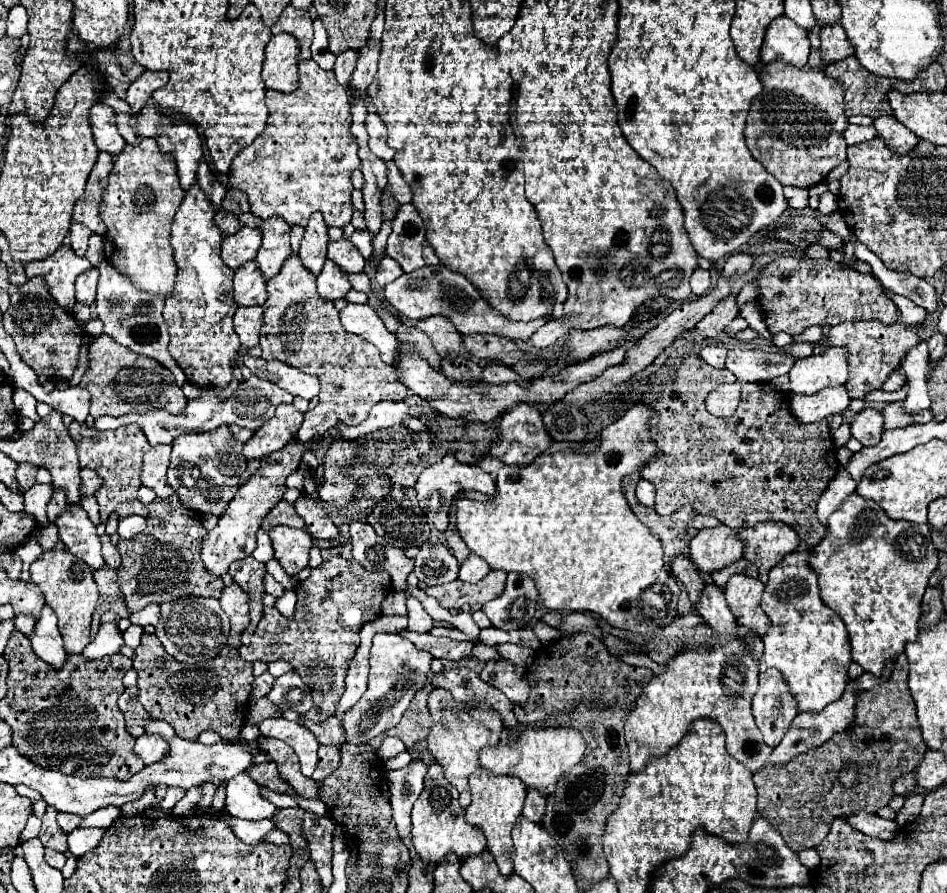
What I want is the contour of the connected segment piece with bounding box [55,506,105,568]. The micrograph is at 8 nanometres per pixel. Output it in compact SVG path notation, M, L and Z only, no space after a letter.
M65 508L65 512L61 512L55 520L55 526L59 530L61 542L73 556L81 558L91 568L101 568L105 564L97 528L83 508Z

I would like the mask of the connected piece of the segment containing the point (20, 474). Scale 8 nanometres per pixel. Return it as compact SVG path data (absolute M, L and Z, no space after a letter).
M17 464L17 482L21 486L21 490L29 490L33 484L35 484L35 476L37 476L37 470L33 464Z

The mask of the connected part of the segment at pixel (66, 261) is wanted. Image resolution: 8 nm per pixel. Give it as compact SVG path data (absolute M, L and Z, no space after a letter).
M61 246L53 256L27 264L25 272L27 278L43 276L57 304L67 312L71 312L75 304L75 288L73 288L75 278L89 268L91 264L87 258L79 258L69 246Z

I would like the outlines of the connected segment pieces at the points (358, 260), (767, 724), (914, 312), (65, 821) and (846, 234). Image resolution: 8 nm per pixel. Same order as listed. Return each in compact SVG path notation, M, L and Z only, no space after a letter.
M337 240L337 242L329 242L329 258L347 274L351 272L363 272L365 266L365 258L361 256L361 252L353 246L351 240Z
M769 668L759 674L759 690L753 696L751 708L765 744L775 748L797 716L795 698L787 692L787 684L779 670Z
M881 286L881 288L883 288L883 292L885 292L885 296L891 298L891 302L897 306L897 310L899 310L899 314L901 314L901 320L903 320L907 326L917 326L917 324L921 324L921 322L927 318L925 308L917 306L915 302L911 302L911 300L905 298L905 296L893 294L893 292L891 292L889 288L885 288L885 286Z
M59 812L59 826L63 828L63 832L71 832L73 828L77 828L79 824L81 824L81 816L75 816L75 814L63 814L63 812Z
M833 212L833 214L829 214L827 230L831 230L835 236L839 236L843 244L847 244L849 238L851 238L851 230L849 230L849 226L845 224L845 218L841 216L841 212Z

